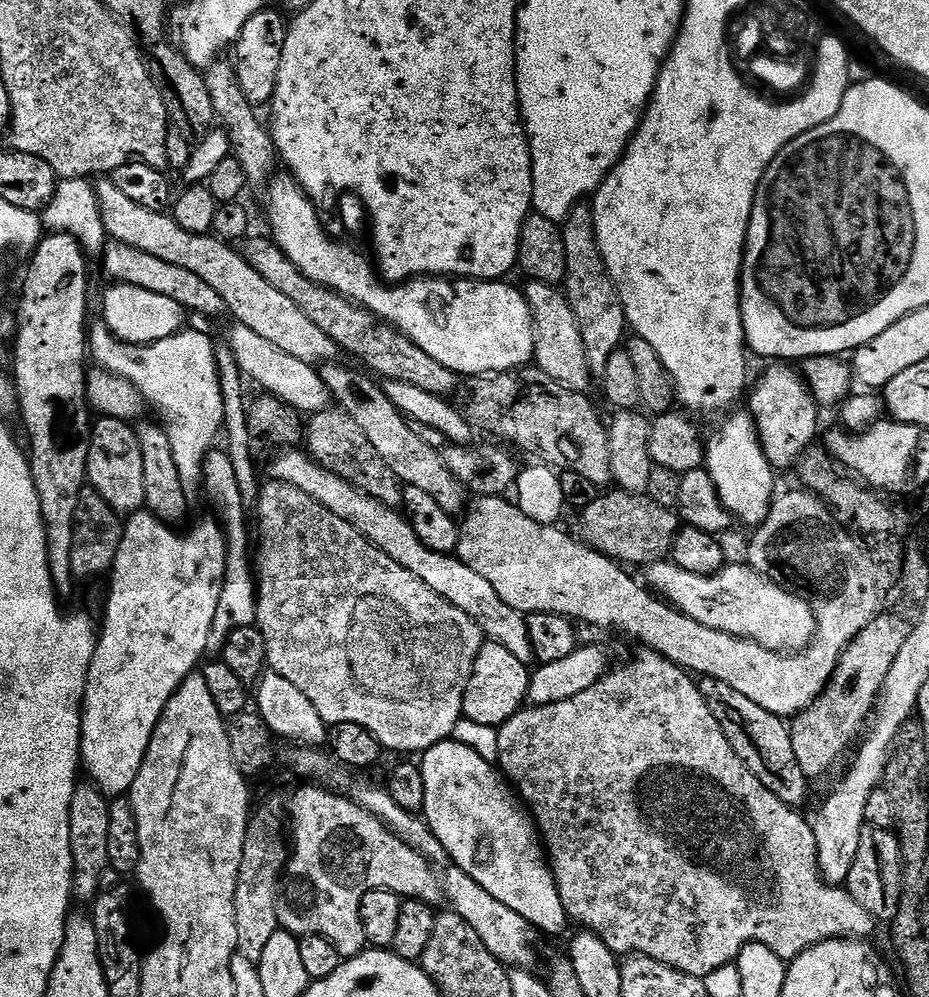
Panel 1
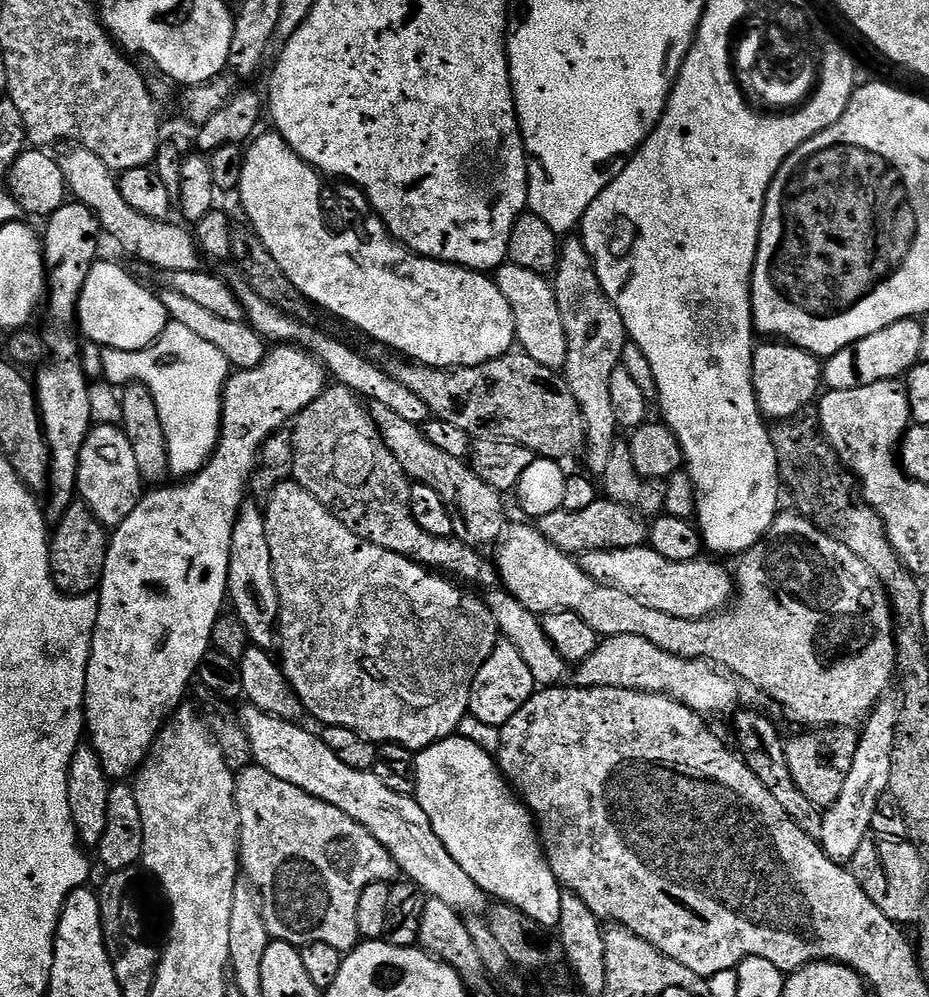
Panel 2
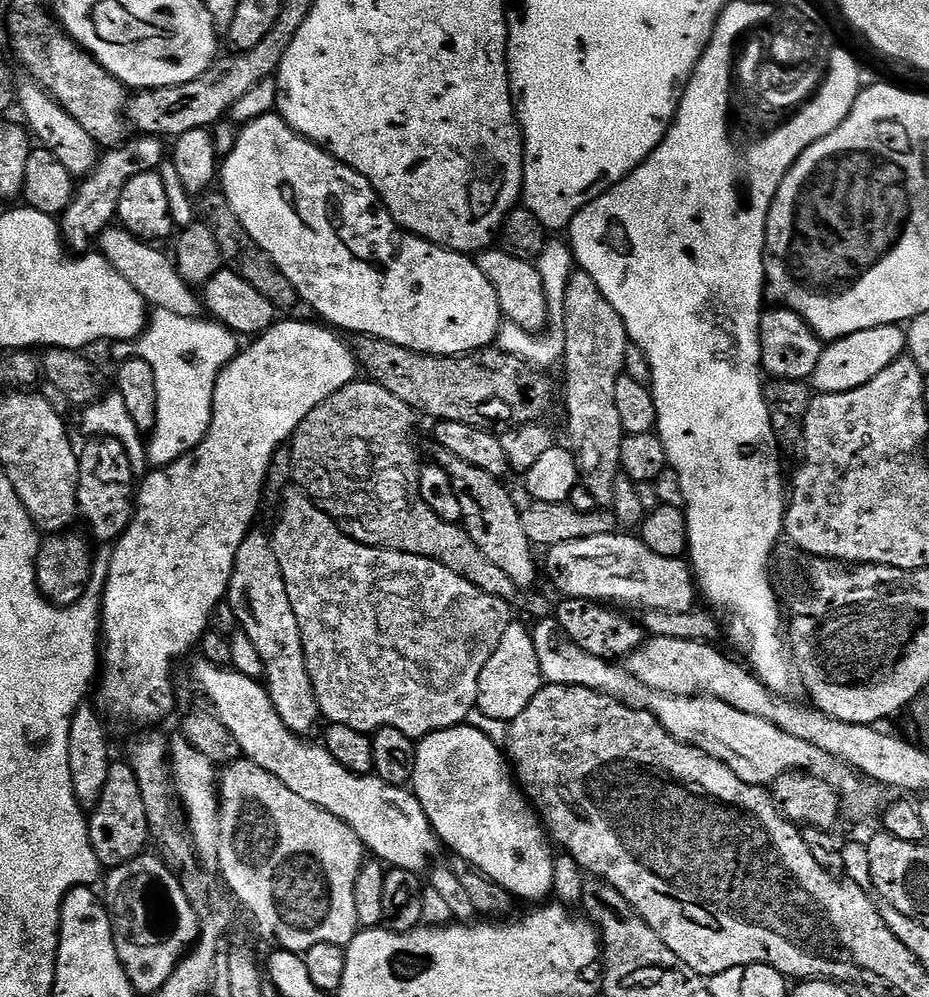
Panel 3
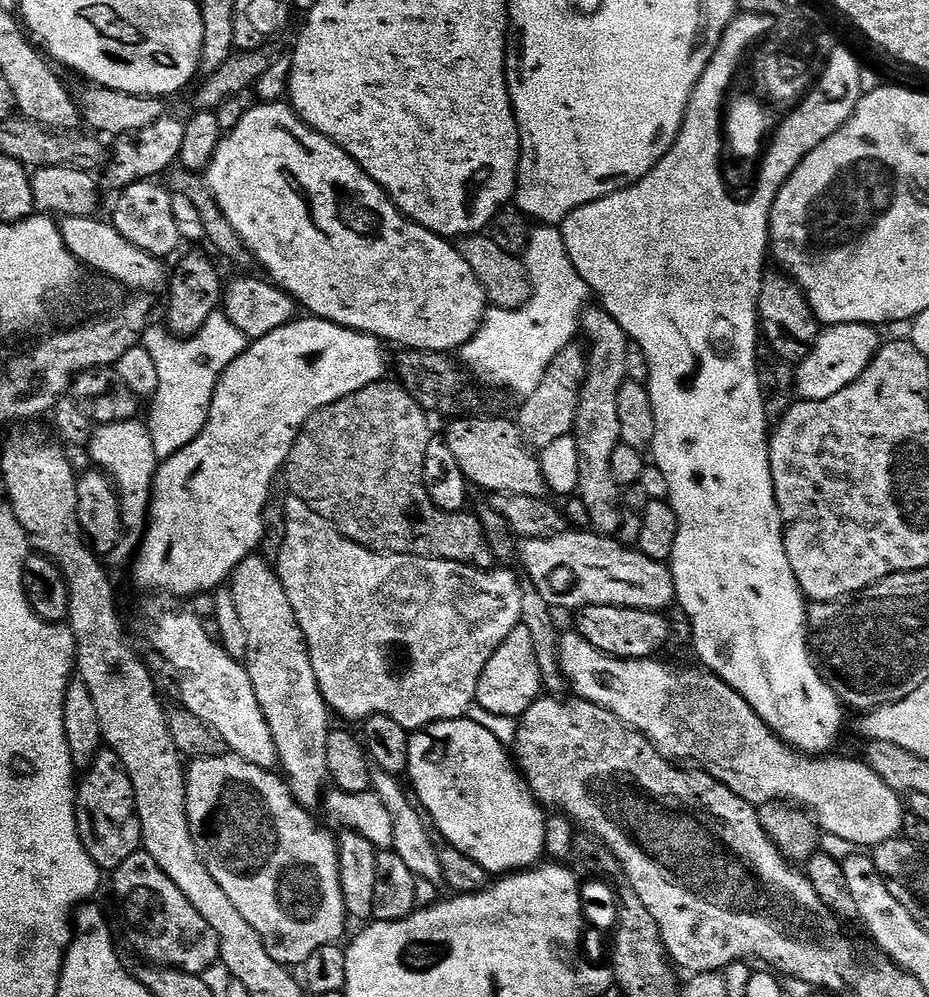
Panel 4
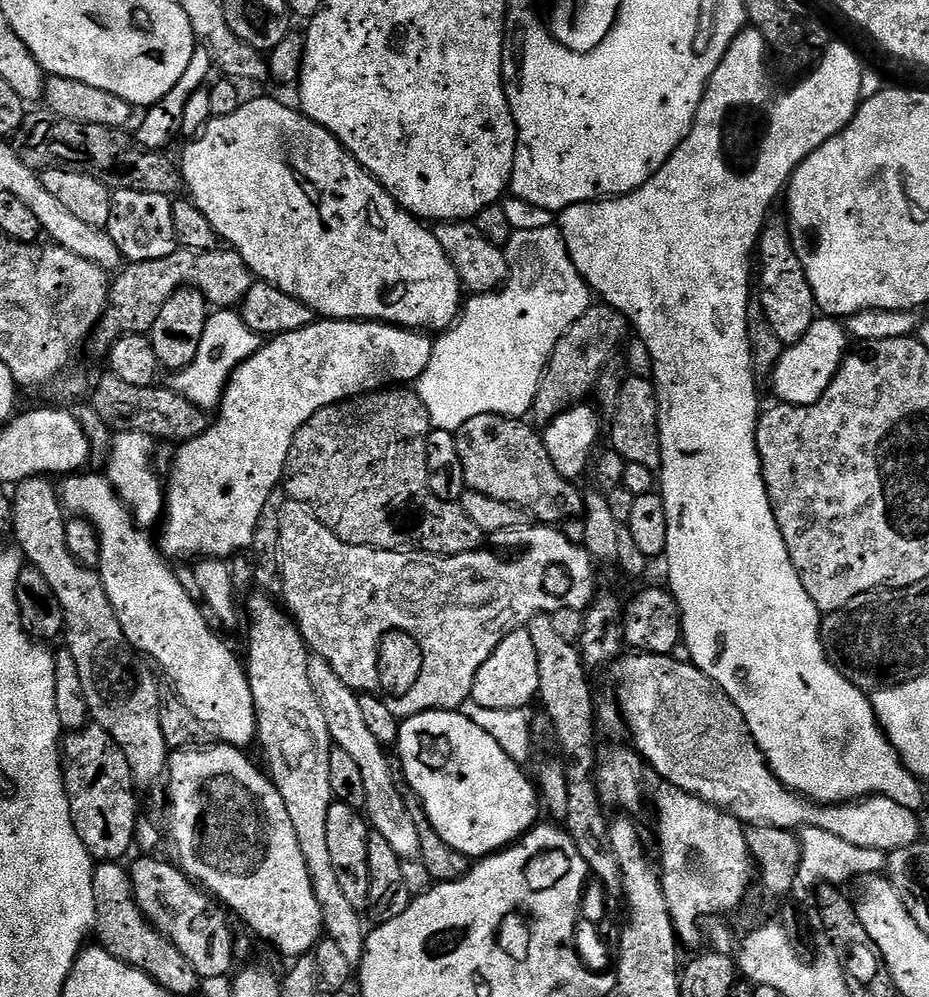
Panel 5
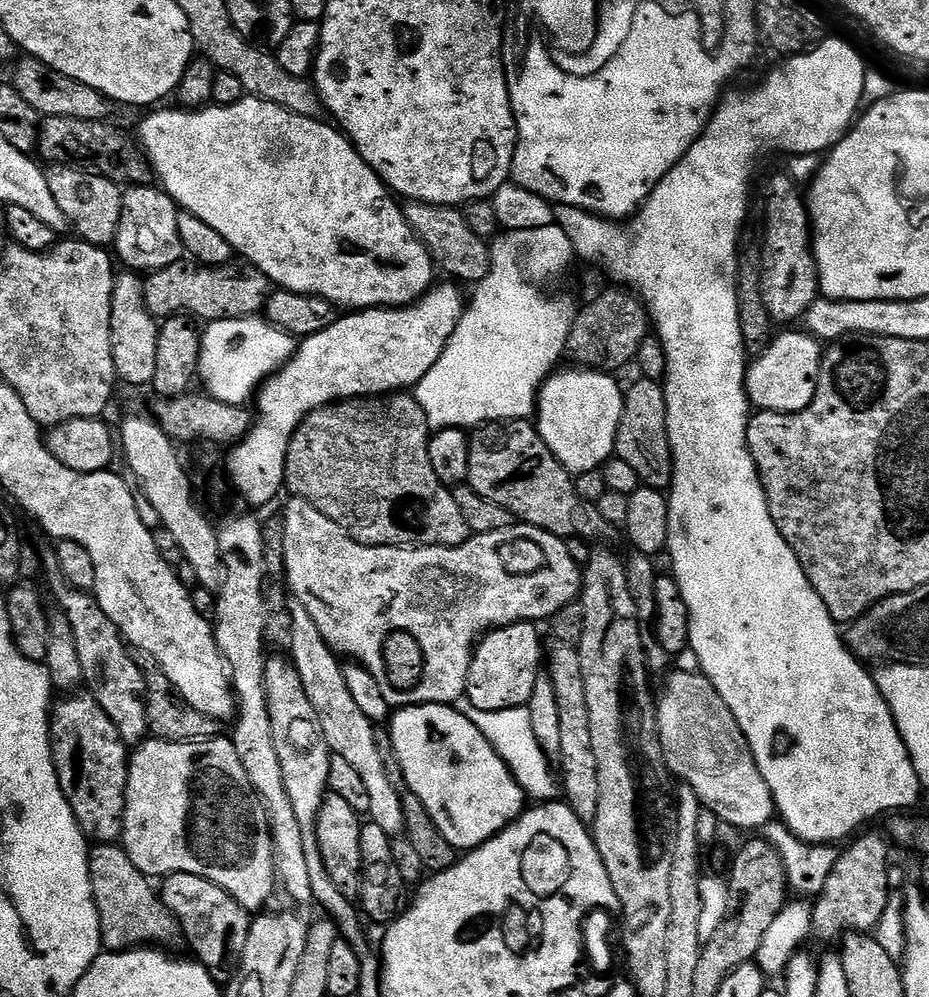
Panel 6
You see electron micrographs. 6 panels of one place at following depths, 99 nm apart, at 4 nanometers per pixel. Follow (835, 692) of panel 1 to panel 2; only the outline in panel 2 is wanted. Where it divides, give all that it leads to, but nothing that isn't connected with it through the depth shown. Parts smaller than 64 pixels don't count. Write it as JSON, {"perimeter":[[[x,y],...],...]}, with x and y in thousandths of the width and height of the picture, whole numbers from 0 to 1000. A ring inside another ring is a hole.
{"perimeter":[[[891,728],[886,732],[870,732],[867,738],[857,738],[845,745],[846,764],[849,765],[855,784],[884,812],[889,812],[898,804],[902,804],[902,796],[906,796],[911,776],[915,776],[919,752],[925,743],[920,729]]]}

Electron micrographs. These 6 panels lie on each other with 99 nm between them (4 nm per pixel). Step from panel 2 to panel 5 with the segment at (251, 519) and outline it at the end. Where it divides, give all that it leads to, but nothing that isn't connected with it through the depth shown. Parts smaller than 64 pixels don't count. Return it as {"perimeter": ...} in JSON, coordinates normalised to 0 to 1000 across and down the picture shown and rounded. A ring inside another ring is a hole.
{"perimeter":[[[276,596],[271,602],[271,659],[265,662],[265,673],[276,709],[278,748],[288,757],[286,773],[308,804],[312,824],[316,824],[339,900],[347,909],[350,938],[363,946],[371,962],[383,971],[392,960],[394,930],[386,912],[377,908],[364,887],[352,850],[351,816],[355,816],[360,804],[355,792],[355,756],[360,747],[342,696],[334,688],[333,661],[334,651],[319,623],[294,599]]]}

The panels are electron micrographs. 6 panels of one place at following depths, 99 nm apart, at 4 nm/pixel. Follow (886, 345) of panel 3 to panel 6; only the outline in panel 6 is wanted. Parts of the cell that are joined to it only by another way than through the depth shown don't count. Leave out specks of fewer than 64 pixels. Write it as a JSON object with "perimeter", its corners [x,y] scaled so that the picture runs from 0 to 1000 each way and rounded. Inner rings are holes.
{"perimeter":[[[844,331],[817,354],[815,361],[805,366],[805,378],[801,386],[806,402],[819,413],[862,413],[872,407],[883,378],[883,365],[888,350],[884,342],[869,332]]]}

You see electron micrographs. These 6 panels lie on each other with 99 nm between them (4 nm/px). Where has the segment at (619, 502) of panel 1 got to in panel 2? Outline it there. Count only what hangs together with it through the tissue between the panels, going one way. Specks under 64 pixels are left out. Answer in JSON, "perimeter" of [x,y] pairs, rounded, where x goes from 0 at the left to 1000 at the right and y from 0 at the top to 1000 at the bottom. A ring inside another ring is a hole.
{"perimeter":[[[644,499],[636,508],[631,508],[631,512],[596,512],[596,516],[580,519],[579,529],[589,542],[612,556],[658,550],[688,550],[700,538],[699,523],[681,507],[666,506],[653,499]]]}

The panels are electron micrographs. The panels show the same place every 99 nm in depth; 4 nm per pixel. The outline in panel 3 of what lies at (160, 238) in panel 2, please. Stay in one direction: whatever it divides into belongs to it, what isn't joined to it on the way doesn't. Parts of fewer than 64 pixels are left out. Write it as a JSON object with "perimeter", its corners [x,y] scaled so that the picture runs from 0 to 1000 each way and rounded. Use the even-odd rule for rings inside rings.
{"perimeter":[[[29,82],[16,89],[16,99],[19,108],[26,111],[24,117],[31,133],[41,141],[42,147],[48,148],[71,171],[75,171],[79,179],[90,179],[103,169],[103,161],[108,159],[110,152],[103,140],[88,130],[88,126],[81,118],[70,110],[62,101],[43,84]]]}

